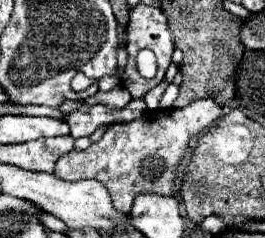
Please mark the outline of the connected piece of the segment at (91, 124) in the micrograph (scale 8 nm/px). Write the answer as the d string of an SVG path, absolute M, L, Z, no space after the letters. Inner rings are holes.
M131 99L131 103L123 109L107 107L107 105L93 105L93 107L81 107L65 117L65 121L71 127L71 135L77 137L89 137L95 129L111 123L125 123L131 119L139 119L145 113L143 99Z

